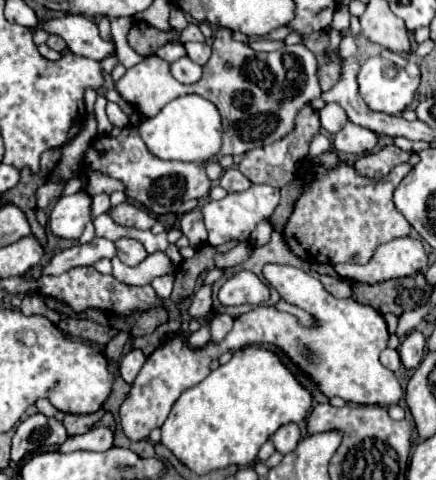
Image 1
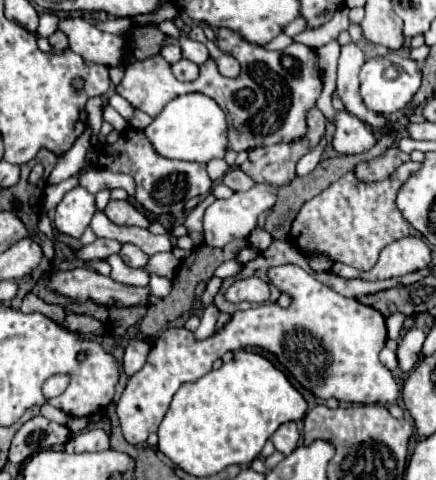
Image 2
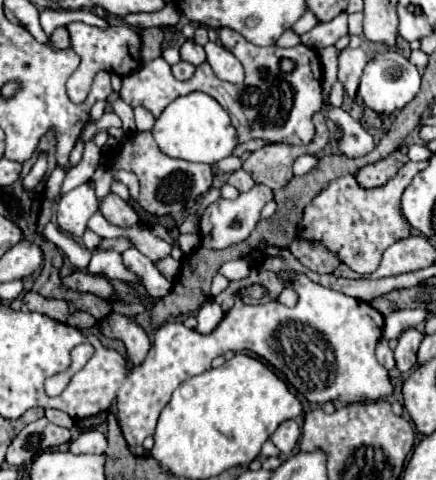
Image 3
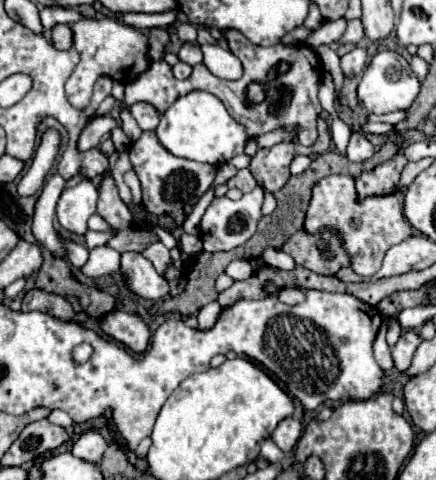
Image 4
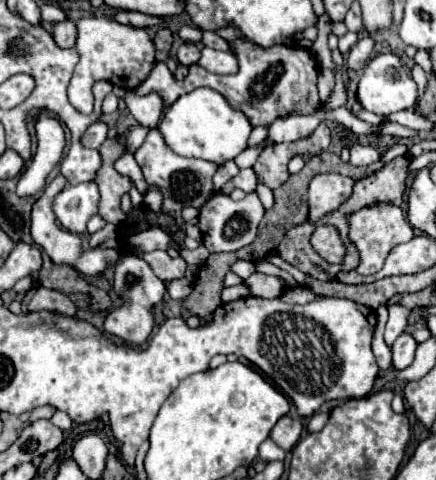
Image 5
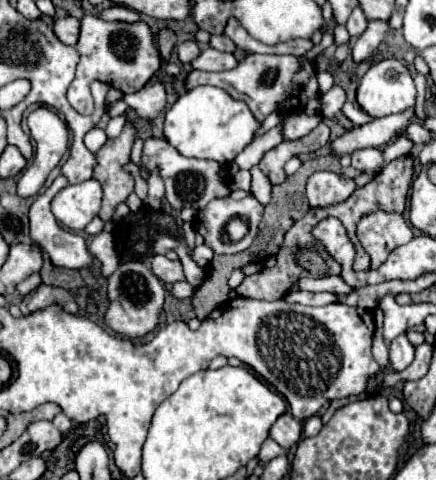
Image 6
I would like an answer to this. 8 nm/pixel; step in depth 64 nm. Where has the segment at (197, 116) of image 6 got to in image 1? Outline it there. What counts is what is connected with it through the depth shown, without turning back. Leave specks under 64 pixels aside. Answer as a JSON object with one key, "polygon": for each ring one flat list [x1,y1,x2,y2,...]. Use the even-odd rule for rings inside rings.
{"polygon":[[188,94,168,102,154,118,146,118,138,124,138,132,146,148,162,160,204,162,214,156,222,144,222,122,216,106,202,96]]}

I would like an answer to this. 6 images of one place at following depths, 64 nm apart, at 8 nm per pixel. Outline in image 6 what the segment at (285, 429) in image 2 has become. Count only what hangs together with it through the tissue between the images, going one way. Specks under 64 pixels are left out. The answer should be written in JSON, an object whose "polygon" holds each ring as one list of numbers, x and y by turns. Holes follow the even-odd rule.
{"polygon":[[290,412,282,414,270,428,270,438,274,438,286,450,290,450,294,444,298,444,300,436,302,436,302,422,296,420]]}

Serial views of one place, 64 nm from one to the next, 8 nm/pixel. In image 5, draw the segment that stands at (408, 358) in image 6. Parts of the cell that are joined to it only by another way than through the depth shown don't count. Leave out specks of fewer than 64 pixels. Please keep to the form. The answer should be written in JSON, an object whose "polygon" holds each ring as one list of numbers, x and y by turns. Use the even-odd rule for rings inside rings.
{"polygon":[[404,332,394,344,392,344,392,358,394,358,394,368,396,370,404,370,412,364,414,360,414,350,416,350,418,342,412,338,412,334]]}

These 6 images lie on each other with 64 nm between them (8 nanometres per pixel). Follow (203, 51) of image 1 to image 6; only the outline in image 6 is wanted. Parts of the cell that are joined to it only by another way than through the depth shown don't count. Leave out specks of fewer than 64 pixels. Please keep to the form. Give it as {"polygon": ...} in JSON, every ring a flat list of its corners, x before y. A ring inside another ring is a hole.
{"polygon":[[186,40,178,46,178,58,184,66,188,66,194,58,198,58,198,54,200,54,200,48,198,48,196,40]]}

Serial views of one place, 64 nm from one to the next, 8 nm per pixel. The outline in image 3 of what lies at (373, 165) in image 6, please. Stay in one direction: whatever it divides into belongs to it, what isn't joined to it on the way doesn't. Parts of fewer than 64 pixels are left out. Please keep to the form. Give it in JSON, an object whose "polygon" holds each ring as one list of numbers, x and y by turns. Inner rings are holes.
{"polygon":[[328,102,322,104,322,110,342,132,342,136,338,140,338,150,342,154,356,158,356,156,368,154,374,148,374,138,366,132,366,128,362,128,360,120,352,118,348,112,344,112,342,108,336,108]]}

